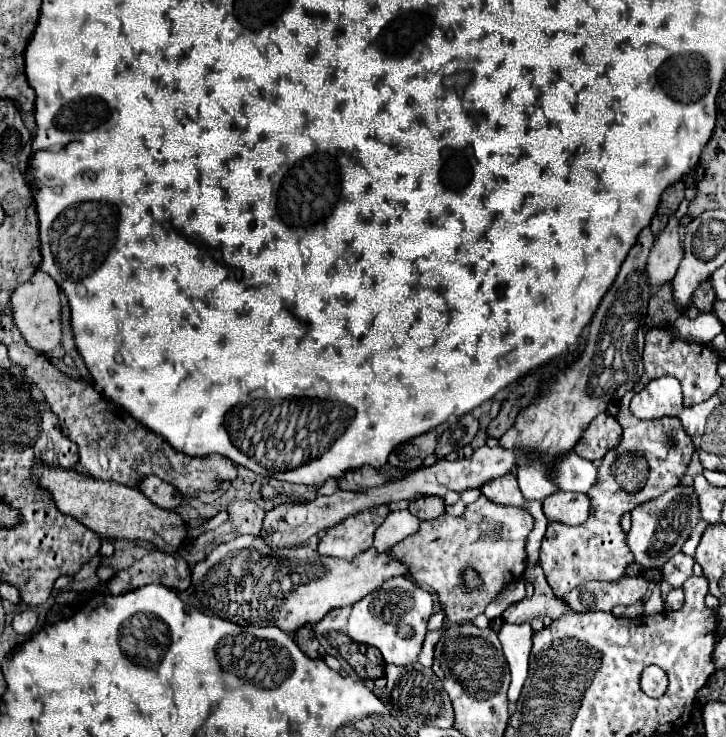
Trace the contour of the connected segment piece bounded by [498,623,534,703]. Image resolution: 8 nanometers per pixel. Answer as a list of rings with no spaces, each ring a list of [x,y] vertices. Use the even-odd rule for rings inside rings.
[[[504,623],[498,631],[498,639],[502,643],[504,657],[510,667],[510,687],[508,687],[508,701],[516,703],[522,691],[522,685],[528,675],[528,655],[532,647],[532,627],[530,623],[508,625]]]

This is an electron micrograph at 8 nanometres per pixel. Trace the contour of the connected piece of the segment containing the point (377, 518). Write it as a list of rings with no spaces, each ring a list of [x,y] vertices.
[[[380,505],[344,519],[326,531],[318,543],[318,553],[342,559],[356,557],[360,551],[366,551],[372,545],[372,535],[388,513],[388,505]]]

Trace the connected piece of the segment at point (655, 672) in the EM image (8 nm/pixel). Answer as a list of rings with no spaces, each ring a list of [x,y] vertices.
[[[652,665],[642,671],[640,683],[642,683],[642,691],[648,697],[659,698],[666,692],[669,681],[664,669]]]

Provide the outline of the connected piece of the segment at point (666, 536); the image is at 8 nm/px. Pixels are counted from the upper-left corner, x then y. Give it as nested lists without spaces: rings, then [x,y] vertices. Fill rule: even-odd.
[[[676,485],[656,499],[640,503],[630,511],[630,515],[632,529],[628,531],[628,547],[632,549],[636,563],[648,569],[660,569],[668,559],[680,553],[684,541],[698,525],[700,521],[698,495],[694,491],[694,485]]]

